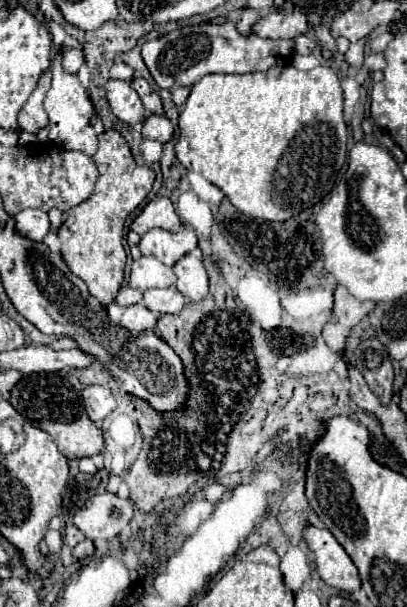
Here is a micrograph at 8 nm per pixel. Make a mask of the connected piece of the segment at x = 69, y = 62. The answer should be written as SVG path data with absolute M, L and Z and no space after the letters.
M80 47L68 49L68 51L64 53L64 57L62 57L62 67L64 67L64 71L68 71L68 73L78 73L78 69L80 69L82 63L84 63L84 53L82 53Z

